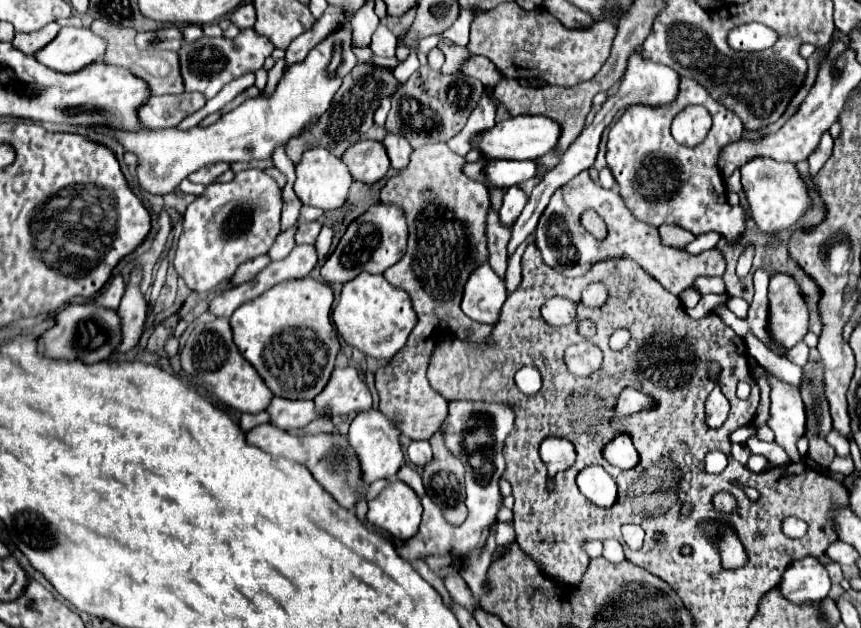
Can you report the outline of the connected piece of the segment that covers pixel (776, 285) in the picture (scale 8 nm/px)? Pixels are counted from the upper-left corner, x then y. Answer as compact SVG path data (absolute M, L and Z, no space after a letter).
M775 274L769 280L769 316L767 316L767 332L769 336L791 350L799 344L807 334L809 312L799 294L797 284L787 274Z

